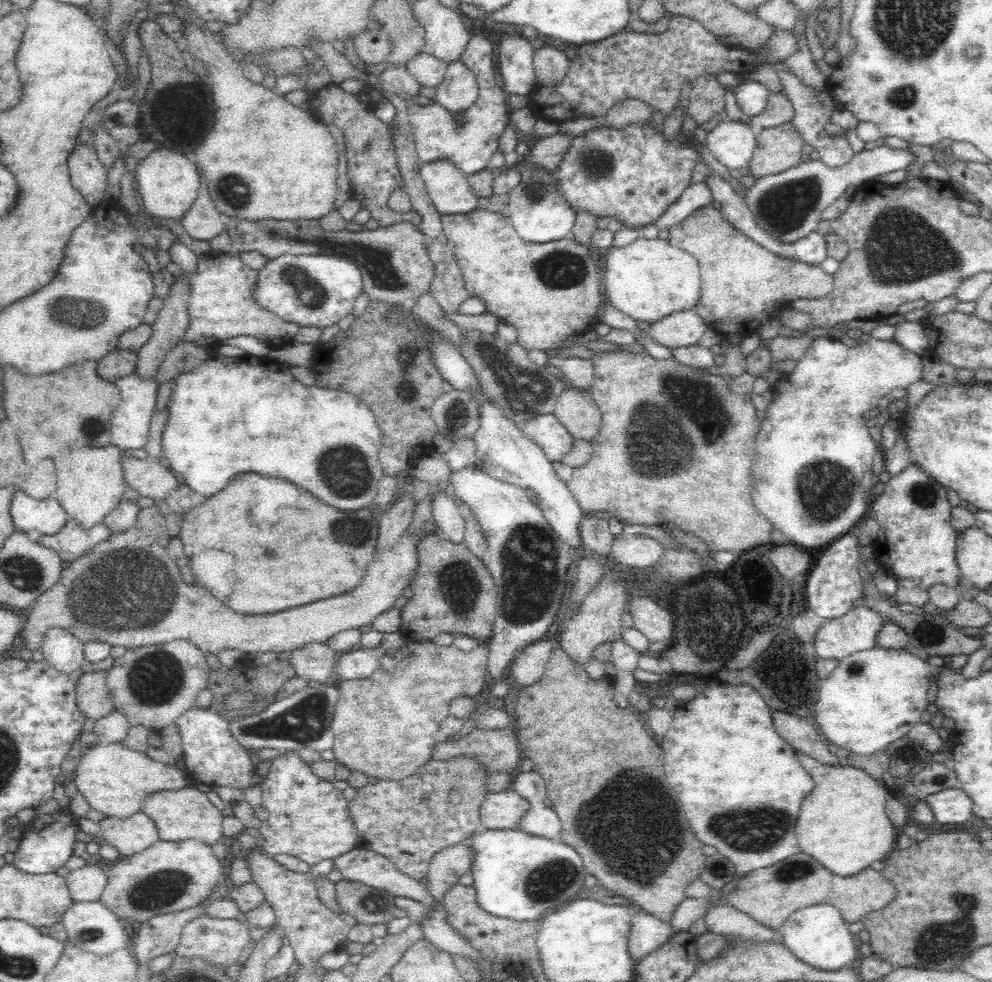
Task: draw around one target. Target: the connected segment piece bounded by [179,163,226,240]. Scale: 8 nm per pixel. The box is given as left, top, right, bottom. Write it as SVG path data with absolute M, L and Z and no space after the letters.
M196 165L196 171L200 176L200 190L198 198L187 214L182 216L179 223L182 224L188 236L194 240L210 240L214 235L225 230L226 218L216 209L211 200L207 186L207 180L202 168Z

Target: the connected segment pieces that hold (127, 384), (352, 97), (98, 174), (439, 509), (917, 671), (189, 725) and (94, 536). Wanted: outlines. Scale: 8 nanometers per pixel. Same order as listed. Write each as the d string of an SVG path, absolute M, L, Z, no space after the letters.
M135 372L116 380L115 385L119 388L121 401L112 413L110 423L111 444L120 450L142 449L147 443L151 418L155 412L156 395L158 386L155 376L145 378L138 376Z
M332 83L312 93L309 101L314 115L335 124L346 139L350 194L358 200L361 208L366 208L379 226L390 226L396 222L411 222L413 225L419 225L422 221L421 215L413 209L411 212L398 213L387 206L390 193L396 188L403 189L403 180L394 153L394 141L392 141L394 127L391 122L386 123L376 119L375 105L376 103L361 100L359 94L348 93Z
M93 143L76 146L67 156L66 166L70 184L81 194L91 208L105 199L108 170L98 160Z
M441 492L439 495L434 495L432 498L427 496L427 500L431 501L431 518L437 524L440 535L449 541L454 543L462 543L465 537L465 526L464 526L464 512L458 507L452 497L446 492Z
M875 646L870 650L854 652L840 659L828 678L822 680L819 700L814 704L812 715L816 718L822 734L829 742L840 748L862 755L886 750L891 742L906 737L907 732L920 723L920 716L929 705L927 702L928 684L930 684L930 676L934 673L934 667L927 660L914 655L910 648Z
M200 707L186 710L174 725L180 733L183 746L183 761L188 774L196 783L211 786L228 786L245 789L250 786L257 765L252 763L248 752L230 733L229 722L216 711Z
M68 519L60 532L42 534L38 544L54 550L63 562L72 563L94 546L108 540L111 530L102 522L92 528L80 528L74 519Z

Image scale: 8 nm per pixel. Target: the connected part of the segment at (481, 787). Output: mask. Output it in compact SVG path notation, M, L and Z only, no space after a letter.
M454 756L448 760L428 760L416 774L402 780L382 780L358 788L356 796L348 802L350 818L357 831L357 846L385 856L406 876L424 881L429 861L442 848L468 840L480 823L479 812L489 793L486 788L488 772L476 758Z

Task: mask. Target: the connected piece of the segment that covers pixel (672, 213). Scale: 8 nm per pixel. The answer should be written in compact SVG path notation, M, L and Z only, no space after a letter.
M704 181L692 183L686 187L674 204L666 208L666 212L660 218L653 220L653 224L659 229L669 229L688 218L692 212L712 204L713 201L712 191Z

